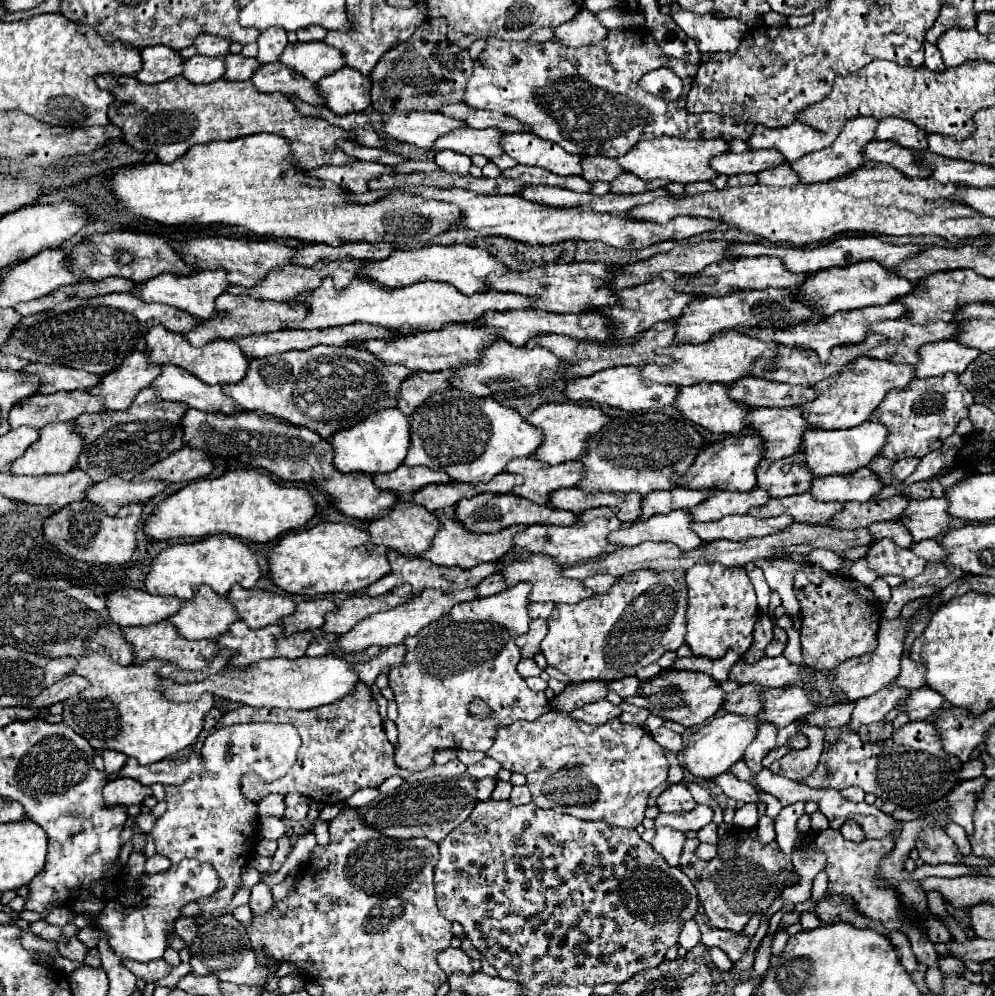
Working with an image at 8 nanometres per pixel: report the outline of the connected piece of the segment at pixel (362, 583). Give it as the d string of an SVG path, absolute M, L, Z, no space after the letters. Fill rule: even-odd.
M322 522L314 528L286 534L268 552L268 574L272 584L286 594L318 596L336 592L360 592L388 574L390 562L384 546L368 544L368 532L346 522Z

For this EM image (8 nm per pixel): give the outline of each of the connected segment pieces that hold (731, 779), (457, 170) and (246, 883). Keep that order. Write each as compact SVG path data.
M730 772L716 776L714 782L722 788L722 792L726 796L730 796L734 800L742 800L742 802L754 802L754 804L758 804L760 815L765 814L766 804L760 800L760 796L758 796L758 792L756 792L756 788L752 784L742 782L736 776L730 776Z
M440 150L436 152L436 164L446 170L446 172L454 172L454 174L468 174L472 162L468 156L460 154L460 152L450 152L450 150Z
M247 865L244 867L241 875L241 888L251 888L256 885L261 878L261 873L259 873L254 867Z

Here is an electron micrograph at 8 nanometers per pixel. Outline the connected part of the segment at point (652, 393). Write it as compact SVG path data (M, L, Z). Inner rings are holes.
M618 366L618 368L610 368L610 370L600 370L592 376L584 376L584 378L574 378L564 386L564 396L570 402L594 402L600 406L612 406L612 408L620 408L626 412L644 412L644 410L660 410L664 406L674 404L676 396L678 396L678 388L676 386L668 386L668 384L656 384L646 380L640 374L638 366Z

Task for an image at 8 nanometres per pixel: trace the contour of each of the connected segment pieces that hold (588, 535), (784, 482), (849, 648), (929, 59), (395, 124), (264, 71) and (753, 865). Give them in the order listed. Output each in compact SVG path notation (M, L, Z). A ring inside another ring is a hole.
M594 508L580 512L576 518L576 524L572 526L546 526L546 524L532 524L526 526L524 532L516 534L516 544L512 548L526 548L528 552L540 552L546 556L556 558L556 564L560 566L572 566L580 564L584 560L594 560L602 552L610 550L608 534L618 530L622 522L616 518L616 510L612 508Z
M796 452L794 456L788 456L784 460L772 460L768 464L762 458L762 464L756 466L756 478L758 478L758 488L764 488L770 498L786 498L792 494L810 492L810 480L814 478L814 474L804 466L804 454Z
M806 566L796 574L794 580L794 594L800 602L800 616L802 616L802 658L804 664L810 668L836 668L838 664L854 658L854 656L864 656L876 648L876 634L878 634L878 624L882 618L882 604L874 596L874 592L852 580L852 578L842 578L828 574L826 570L818 566Z
M924 44L924 48L926 48L926 62L924 62L924 66L926 68L930 68L930 70L944 70L946 66L944 66L944 62L942 62L942 56L940 56L940 50L934 46L934 44Z
M408 112L408 114L394 114L392 118L384 120L384 132L398 142L408 142L424 150L432 150L432 144L456 130L466 126L462 120L442 116L440 112Z
M280 62L264 64L252 76L252 82L260 92L280 92L284 96L296 96L300 102L308 102L312 106L324 106L324 96L316 92L316 84L308 84L304 76L296 76L292 68Z
M730 828L724 836L718 838L718 854L712 860L700 860L694 856L694 838L686 840L684 852L680 856L680 868L690 876L692 884L698 890L704 912L714 928L740 932L748 920L712 920L712 916L730 916L730 914L752 914L764 912L776 900L776 876L782 870L792 870L792 862L786 854L780 852L776 842L760 844L756 828Z

